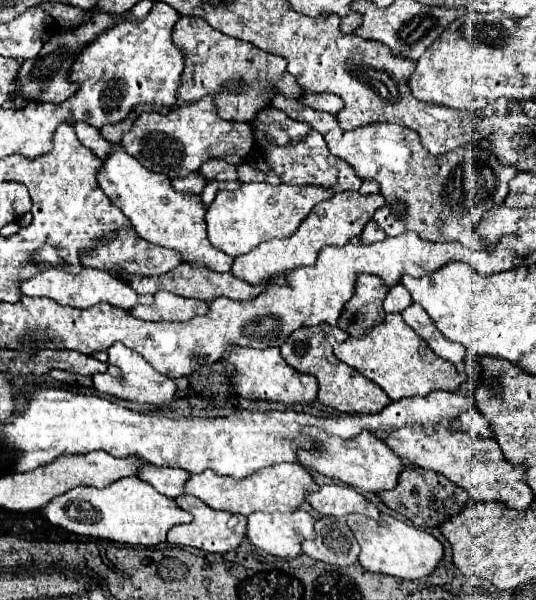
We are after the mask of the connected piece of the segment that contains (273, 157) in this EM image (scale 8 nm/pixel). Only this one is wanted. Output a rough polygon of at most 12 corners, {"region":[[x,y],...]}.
{"region":[[310,130],[304,140],[262,148],[286,184],[358,190],[354,168]]}

